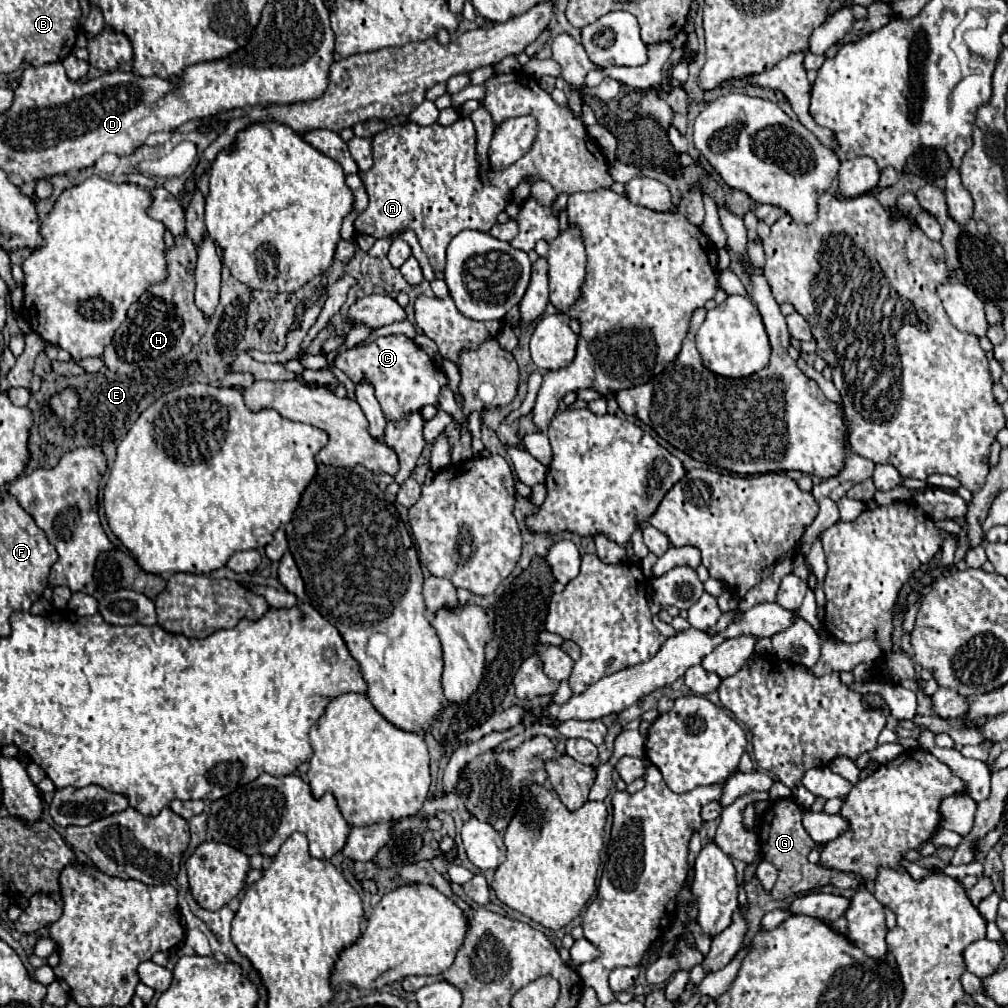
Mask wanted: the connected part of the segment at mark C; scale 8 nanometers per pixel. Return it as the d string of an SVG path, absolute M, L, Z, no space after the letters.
M405 335L377 337L369 345L357 345L339 355L335 367L339 367L353 383L359 383L359 379L367 379L367 383L375 387L375 397L389 421L421 411L425 405L439 407L441 387L449 383L443 369L435 365L433 359L427 357L427 353Z

